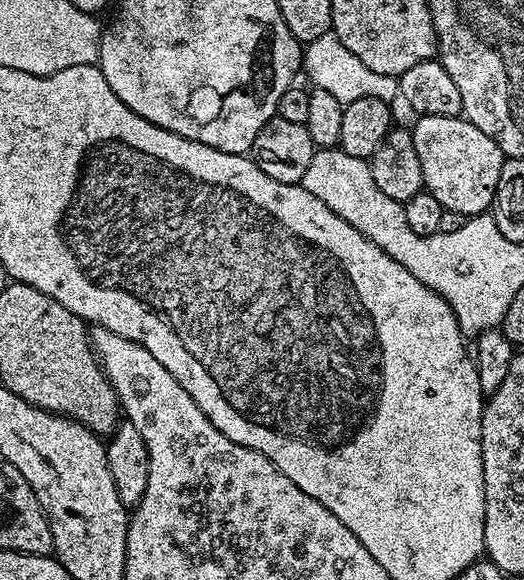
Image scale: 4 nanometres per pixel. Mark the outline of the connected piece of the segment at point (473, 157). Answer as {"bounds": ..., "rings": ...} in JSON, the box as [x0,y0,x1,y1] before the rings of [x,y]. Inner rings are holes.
{"bounds":[410,115,505,217],"rings":[[[421,115],[414,121],[415,127],[410,128],[410,133],[413,145],[417,148],[417,158],[421,160],[426,191],[437,197],[437,201],[441,201],[445,211],[461,213],[468,217],[490,212],[505,158],[497,141],[493,141],[493,137],[485,137],[485,133],[477,129],[477,125],[458,115]]]}

